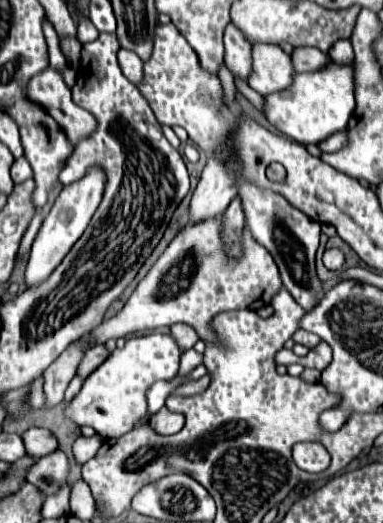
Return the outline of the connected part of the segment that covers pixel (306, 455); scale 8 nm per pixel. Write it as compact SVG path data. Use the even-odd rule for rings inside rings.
M306 441L306 443L296 443L292 449L294 463L310 473L320 473L330 465L330 455L324 451L322 443Z

